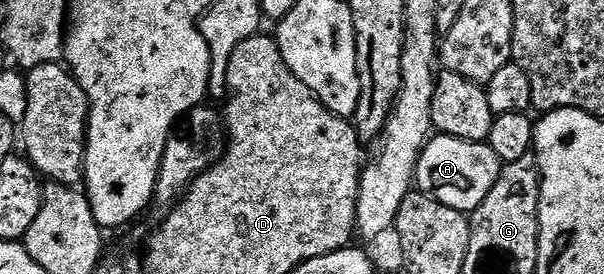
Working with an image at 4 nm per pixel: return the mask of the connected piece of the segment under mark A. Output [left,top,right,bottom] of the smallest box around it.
[416,135,503,214]

